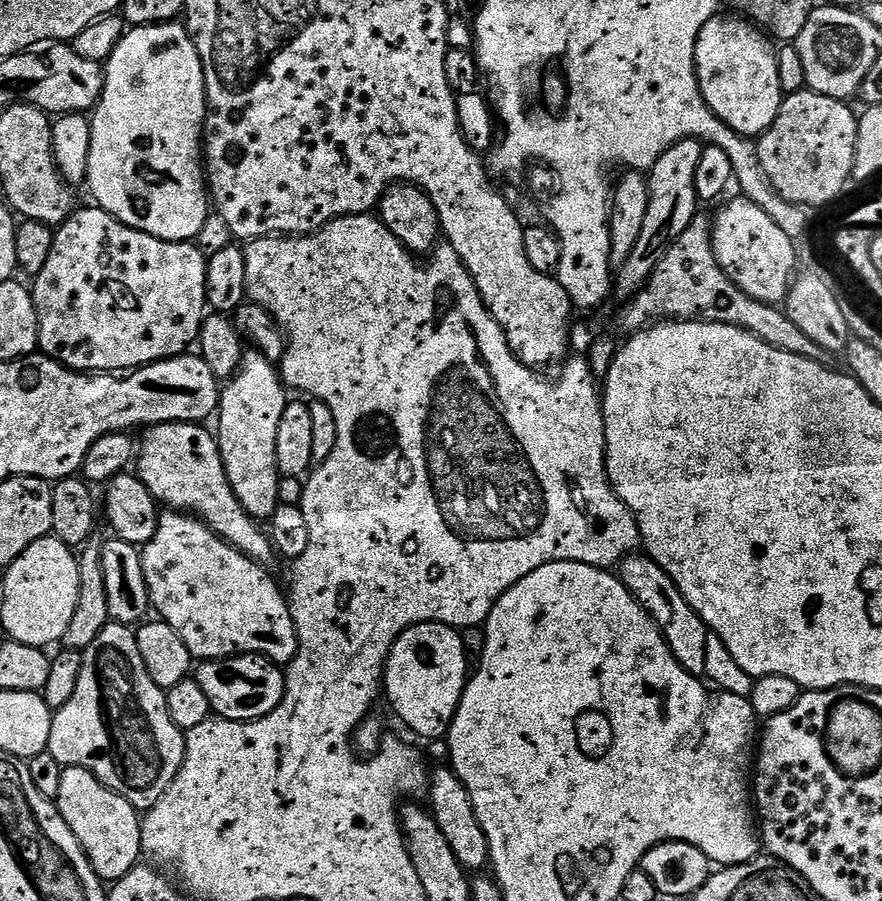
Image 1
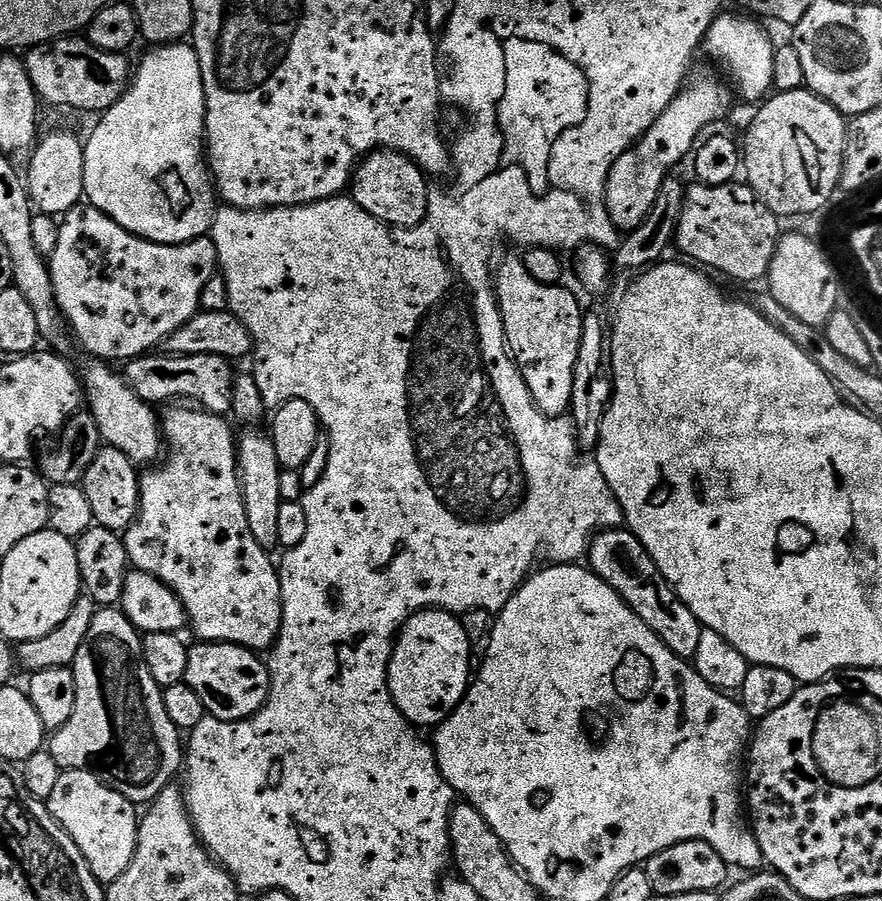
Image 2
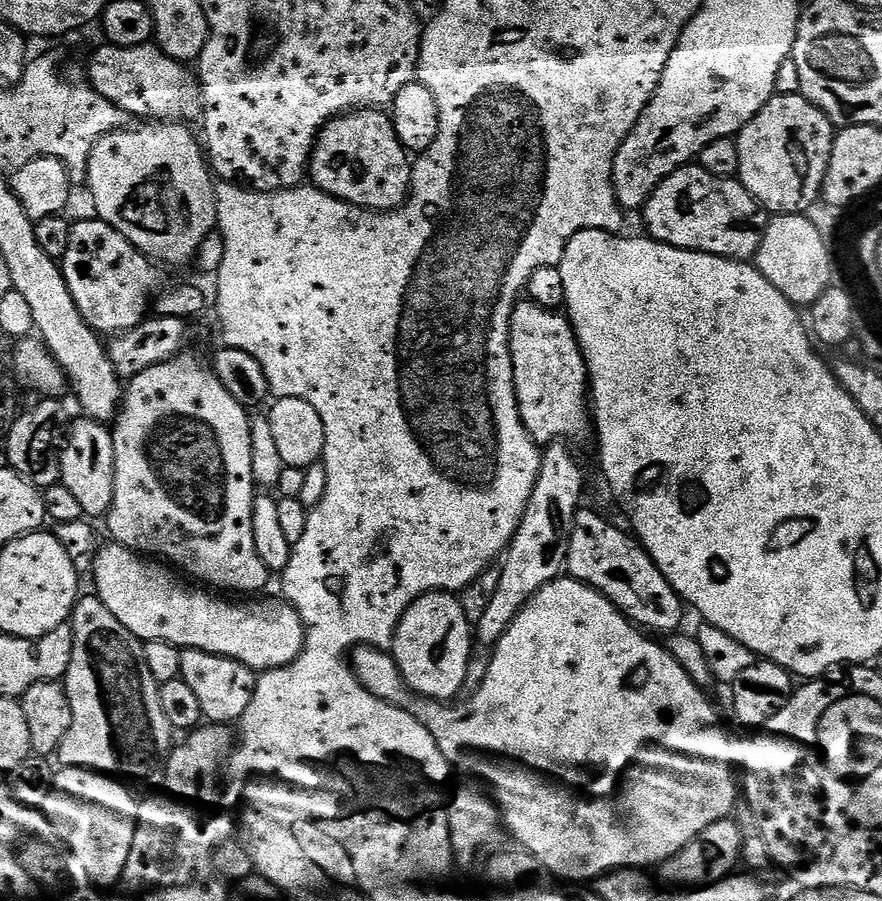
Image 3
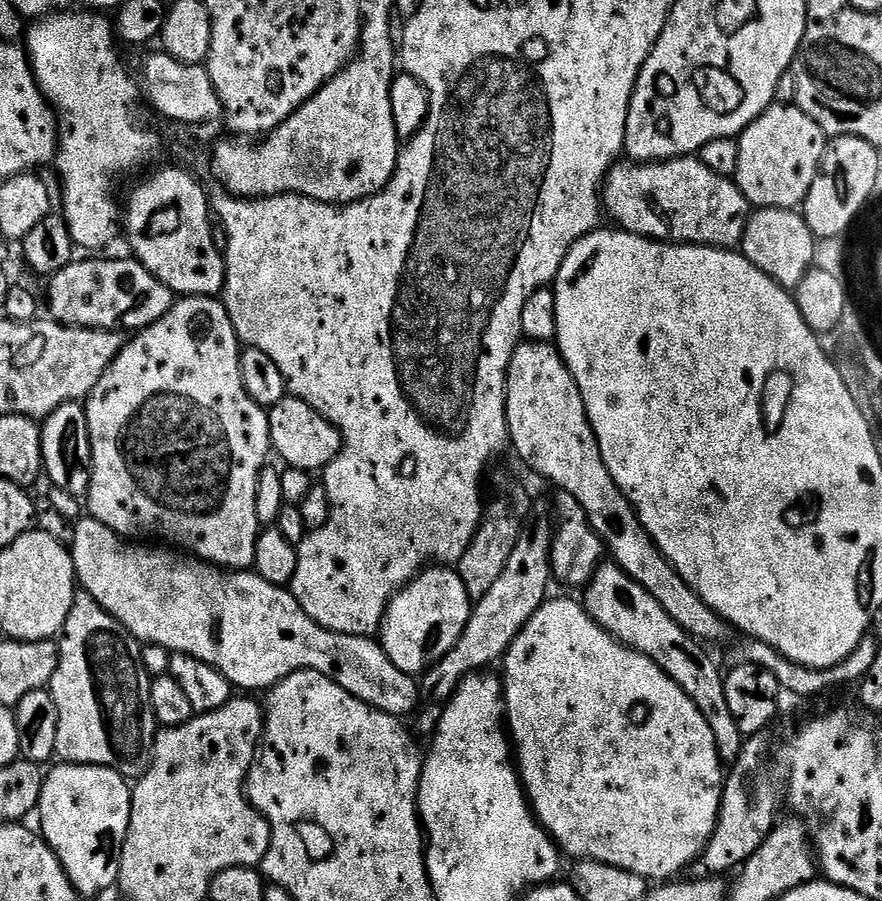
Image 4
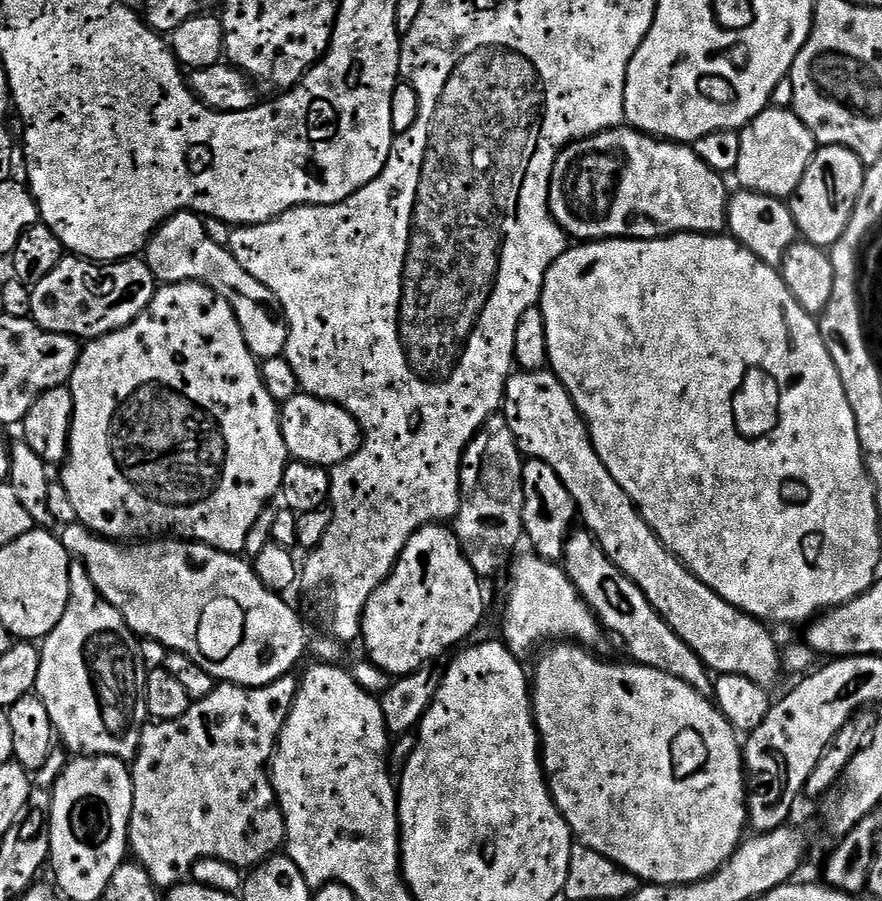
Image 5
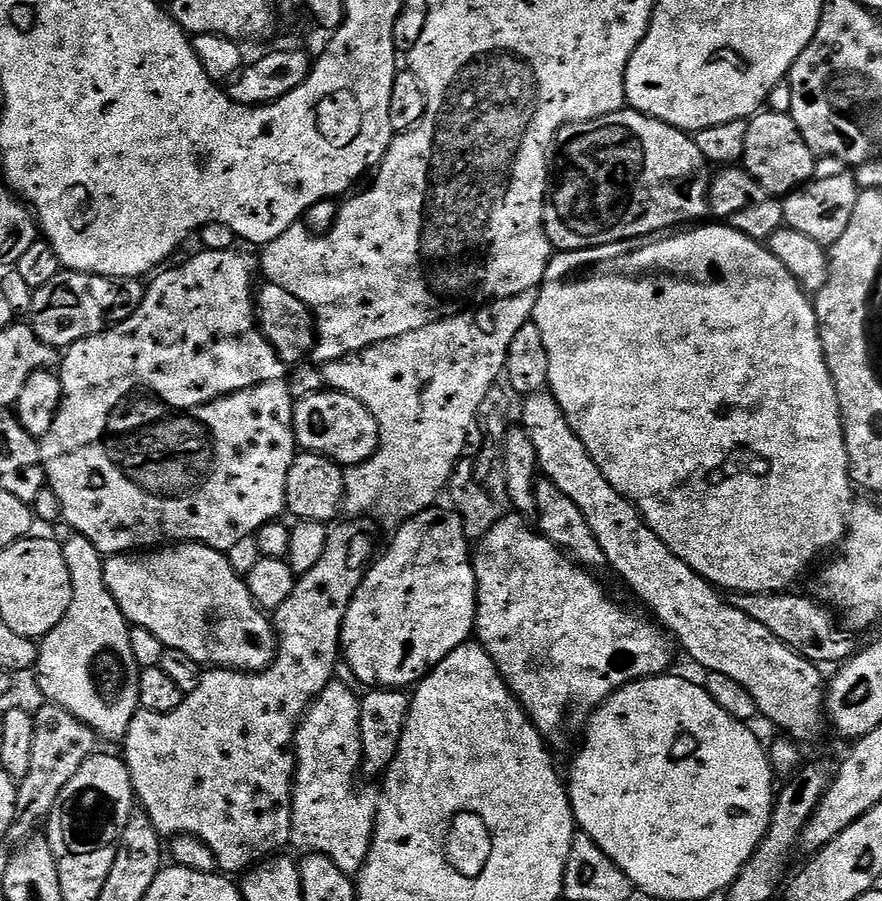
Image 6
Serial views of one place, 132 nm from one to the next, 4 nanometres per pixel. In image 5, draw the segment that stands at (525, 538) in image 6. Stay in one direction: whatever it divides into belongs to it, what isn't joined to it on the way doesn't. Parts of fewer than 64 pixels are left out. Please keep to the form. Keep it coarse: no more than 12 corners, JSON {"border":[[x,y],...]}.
{"border":[[517,555],[503,643],[589,650],[602,625],[559,563]]}

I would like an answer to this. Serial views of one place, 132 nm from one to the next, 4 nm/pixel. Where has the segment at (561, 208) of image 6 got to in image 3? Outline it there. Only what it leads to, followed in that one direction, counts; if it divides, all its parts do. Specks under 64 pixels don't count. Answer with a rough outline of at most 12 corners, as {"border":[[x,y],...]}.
{"border":[[699,163],[674,170],[642,209],[647,235],[751,261],[765,209]]}

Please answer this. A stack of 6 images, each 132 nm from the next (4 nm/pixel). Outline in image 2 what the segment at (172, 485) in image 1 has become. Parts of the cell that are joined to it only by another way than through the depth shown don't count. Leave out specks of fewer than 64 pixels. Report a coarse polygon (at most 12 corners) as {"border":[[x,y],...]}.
{"border":[[111,363],[82,368],[101,441],[137,466],[166,448],[157,409]]}

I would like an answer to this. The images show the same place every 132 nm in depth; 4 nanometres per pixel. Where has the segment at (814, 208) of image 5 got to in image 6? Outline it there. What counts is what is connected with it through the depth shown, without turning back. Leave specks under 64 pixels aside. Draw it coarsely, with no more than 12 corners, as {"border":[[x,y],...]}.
{"border":[[833,156],[783,197],[784,224],[831,246],[850,226],[856,173]]}

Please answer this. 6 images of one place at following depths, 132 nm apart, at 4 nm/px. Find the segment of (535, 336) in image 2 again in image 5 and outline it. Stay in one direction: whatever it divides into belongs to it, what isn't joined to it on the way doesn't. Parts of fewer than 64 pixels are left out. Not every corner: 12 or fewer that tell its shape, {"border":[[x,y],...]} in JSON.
{"border":[[555,372],[506,385],[521,453],[713,673],[771,689],[769,625],[665,548]]}

